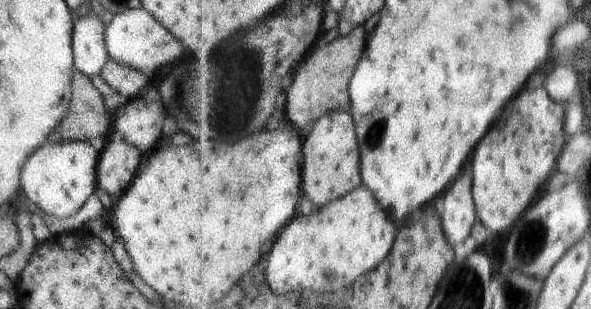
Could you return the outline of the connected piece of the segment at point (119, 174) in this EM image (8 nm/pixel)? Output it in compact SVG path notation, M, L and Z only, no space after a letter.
M111 130L97 165L97 188L103 189L111 198L123 196L137 174L142 155Z

